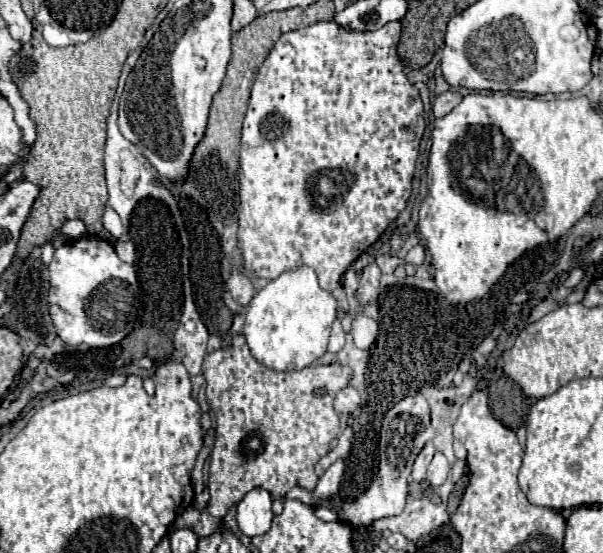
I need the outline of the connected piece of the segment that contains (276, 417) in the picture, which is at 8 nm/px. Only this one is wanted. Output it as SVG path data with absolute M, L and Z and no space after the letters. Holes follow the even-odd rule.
M236 336L226 350L212 352L204 358L202 372L206 378L206 400L210 404L212 414L216 416L216 442L210 454L210 478L208 478L208 492L210 492L210 510L206 514L198 514L198 510L188 508L184 514L176 518L176 528L194 526L198 536L206 536L214 532L216 520L228 514L250 490L264 488L270 496L284 498L294 486L304 490L314 490L318 478L314 474L316 462L330 452L330 442L338 438L338 414L334 412L334 398L336 394L350 386L352 382L352 368L344 364L330 364L330 366L308 366L300 372L276 372L260 364L246 346L244 336ZM248 434L260 434L264 448L260 454L244 452L244 442Z

